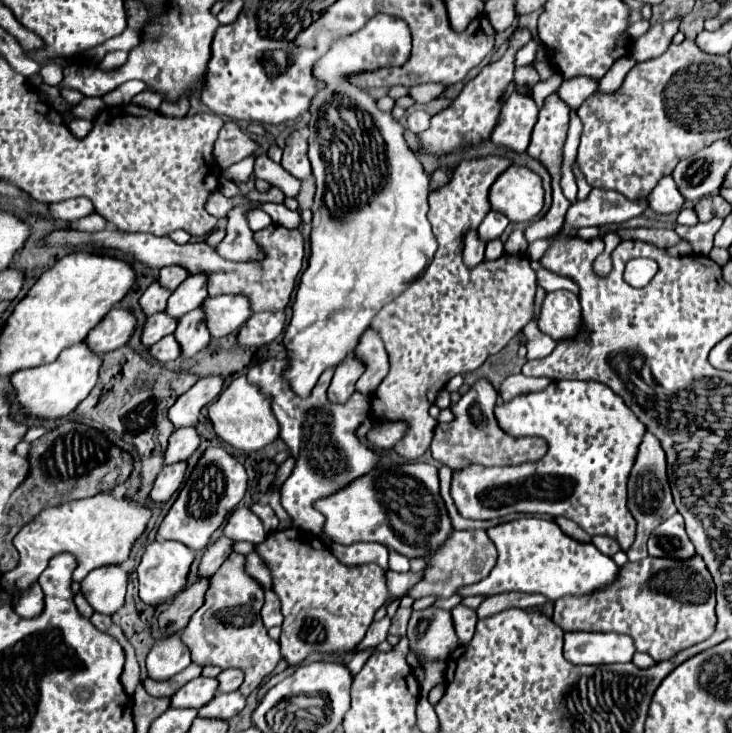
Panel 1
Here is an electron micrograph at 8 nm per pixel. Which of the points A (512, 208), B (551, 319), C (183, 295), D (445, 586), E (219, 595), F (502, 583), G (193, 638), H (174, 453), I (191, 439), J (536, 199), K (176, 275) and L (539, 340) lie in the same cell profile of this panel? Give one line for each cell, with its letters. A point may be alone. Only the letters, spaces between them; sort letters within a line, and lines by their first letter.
A J
B
C
D
E G
F
H I
K
L

